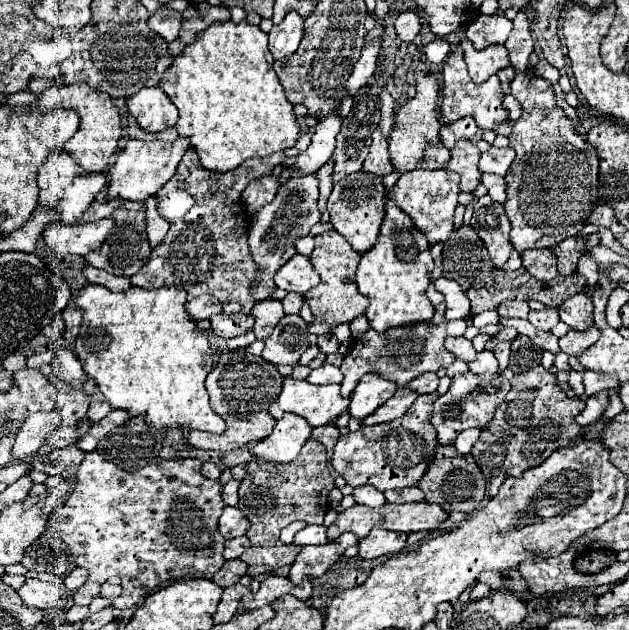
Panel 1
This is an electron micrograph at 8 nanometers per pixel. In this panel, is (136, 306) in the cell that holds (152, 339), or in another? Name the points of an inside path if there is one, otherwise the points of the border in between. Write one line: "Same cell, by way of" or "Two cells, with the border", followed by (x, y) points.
Same cell, by way of (146, 322)

